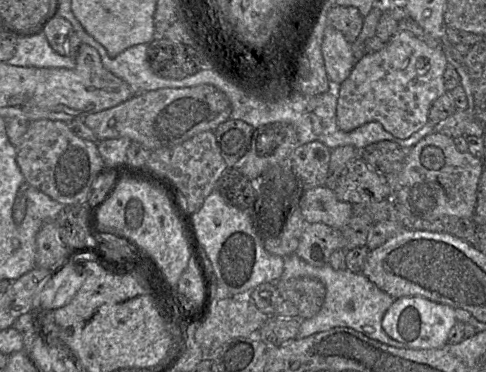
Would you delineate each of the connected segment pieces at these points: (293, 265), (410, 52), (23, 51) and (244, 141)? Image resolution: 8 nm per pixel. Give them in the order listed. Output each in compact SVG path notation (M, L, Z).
M295 253L283 257L283 267L280 279L315 277L323 283L326 290L324 303L319 312L309 319L302 320L294 339L302 339L335 327L348 327L386 345L400 349L406 348L403 343L389 337L381 325L385 312L395 299L380 290L362 273L353 273L347 269L334 270L329 263L322 267L315 267Z
M409 32L394 35L380 51L359 59L350 76L336 87L336 123L344 132L378 122L398 139L407 139L428 122L432 103L446 93L444 72L448 63L440 47L429 47Z
M42 32L18 38L15 54L6 63L21 67L73 69L76 59L56 53Z
M228 119L213 131L220 154L228 168L238 168L249 150L254 128L238 119Z

